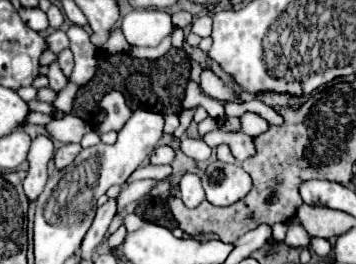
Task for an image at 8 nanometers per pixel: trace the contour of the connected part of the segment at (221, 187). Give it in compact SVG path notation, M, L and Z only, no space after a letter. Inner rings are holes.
M221 161L211 163L203 171L201 183L207 201L217 207L227 207L241 201L253 187L249 173L245 173L241 165L229 165Z

